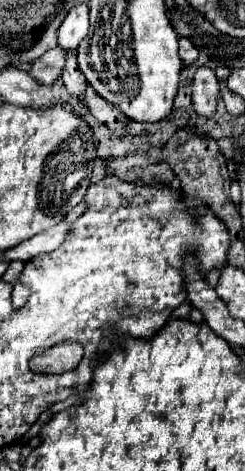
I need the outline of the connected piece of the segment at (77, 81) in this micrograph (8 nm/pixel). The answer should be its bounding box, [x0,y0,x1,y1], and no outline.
[61,52,85,100]

